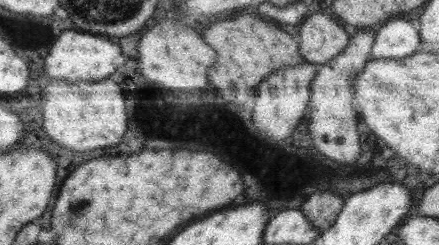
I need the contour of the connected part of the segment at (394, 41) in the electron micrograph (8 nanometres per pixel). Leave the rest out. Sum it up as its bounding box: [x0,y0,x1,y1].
[371,16,422,59]

